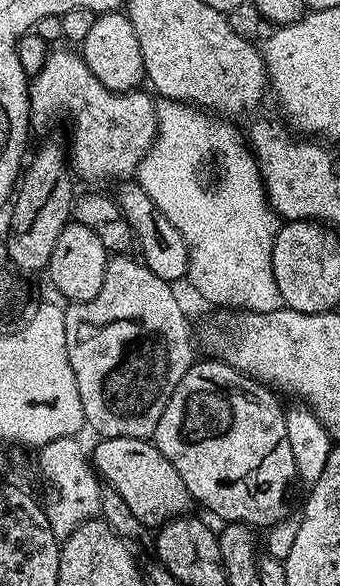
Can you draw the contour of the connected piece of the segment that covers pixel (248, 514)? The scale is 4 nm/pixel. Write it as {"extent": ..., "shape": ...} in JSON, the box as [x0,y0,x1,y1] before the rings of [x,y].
{"extent":[151,359,298,527],"shape":[[[220,359],[209,360],[213,361],[198,360],[185,372],[183,379],[175,387],[171,399],[167,399],[167,407],[163,407],[163,415],[159,415],[159,423],[155,427],[151,440],[158,451],[169,460],[171,467],[175,467],[175,471],[179,471],[179,479],[183,479],[190,498],[196,504],[198,501],[203,508],[210,509],[215,516],[222,517],[222,522],[240,523],[250,527],[258,527],[257,525],[268,527],[279,523],[285,518],[286,513],[290,512],[289,496],[293,493],[293,485],[298,484],[295,455],[291,455],[291,442],[287,440],[286,410],[281,409],[280,403],[277,402],[278,394],[270,386],[261,384],[253,377],[248,377],[246,373],[240,373],[238,369],[225,364]]]}

